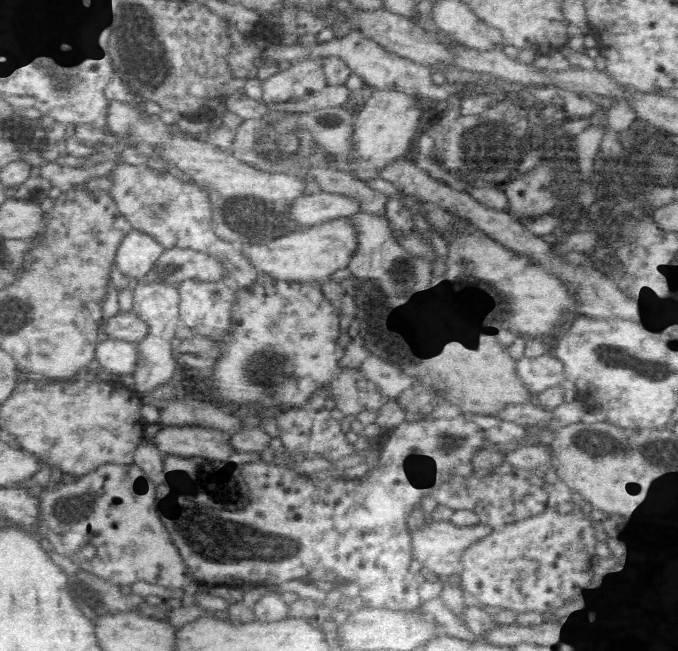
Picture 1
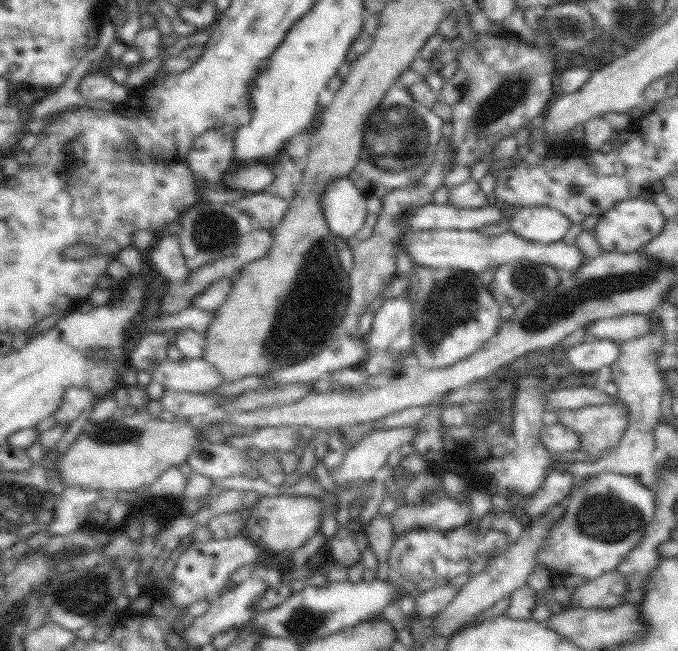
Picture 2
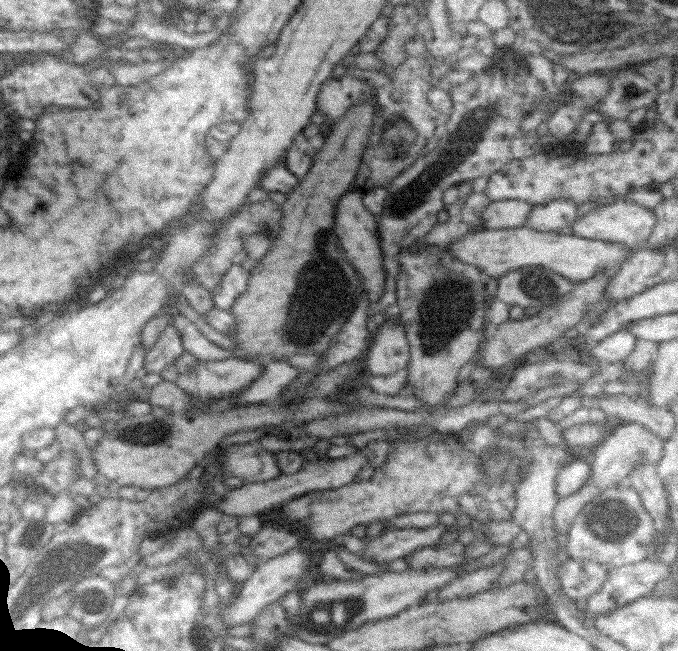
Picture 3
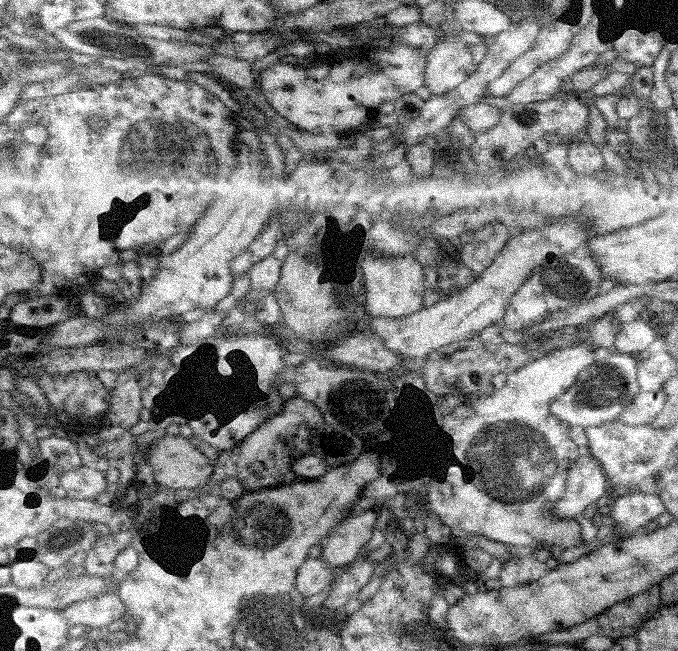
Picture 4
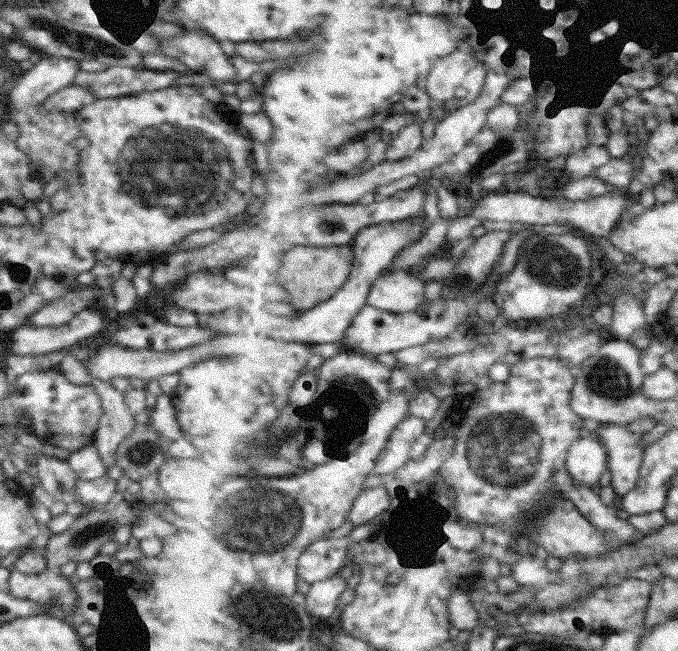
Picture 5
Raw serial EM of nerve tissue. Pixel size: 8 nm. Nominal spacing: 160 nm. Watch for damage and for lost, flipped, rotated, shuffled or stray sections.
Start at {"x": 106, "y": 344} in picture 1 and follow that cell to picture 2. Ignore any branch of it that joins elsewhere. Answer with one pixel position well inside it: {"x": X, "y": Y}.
{"x": 586, "y": 357}

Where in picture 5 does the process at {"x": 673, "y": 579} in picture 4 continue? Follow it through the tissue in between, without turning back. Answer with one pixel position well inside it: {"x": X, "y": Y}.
{"x": 667, "y": 597}

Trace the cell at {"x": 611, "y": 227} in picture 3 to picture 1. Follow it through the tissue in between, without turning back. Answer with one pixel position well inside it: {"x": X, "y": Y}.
{"x": 16, "y": 219}

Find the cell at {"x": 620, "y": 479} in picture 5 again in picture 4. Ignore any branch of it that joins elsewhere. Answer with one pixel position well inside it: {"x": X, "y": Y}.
{"x": 628, "y": 454}

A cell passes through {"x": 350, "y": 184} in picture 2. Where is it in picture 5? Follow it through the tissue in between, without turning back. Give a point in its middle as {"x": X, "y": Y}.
{"x": 397, "y": 291}

